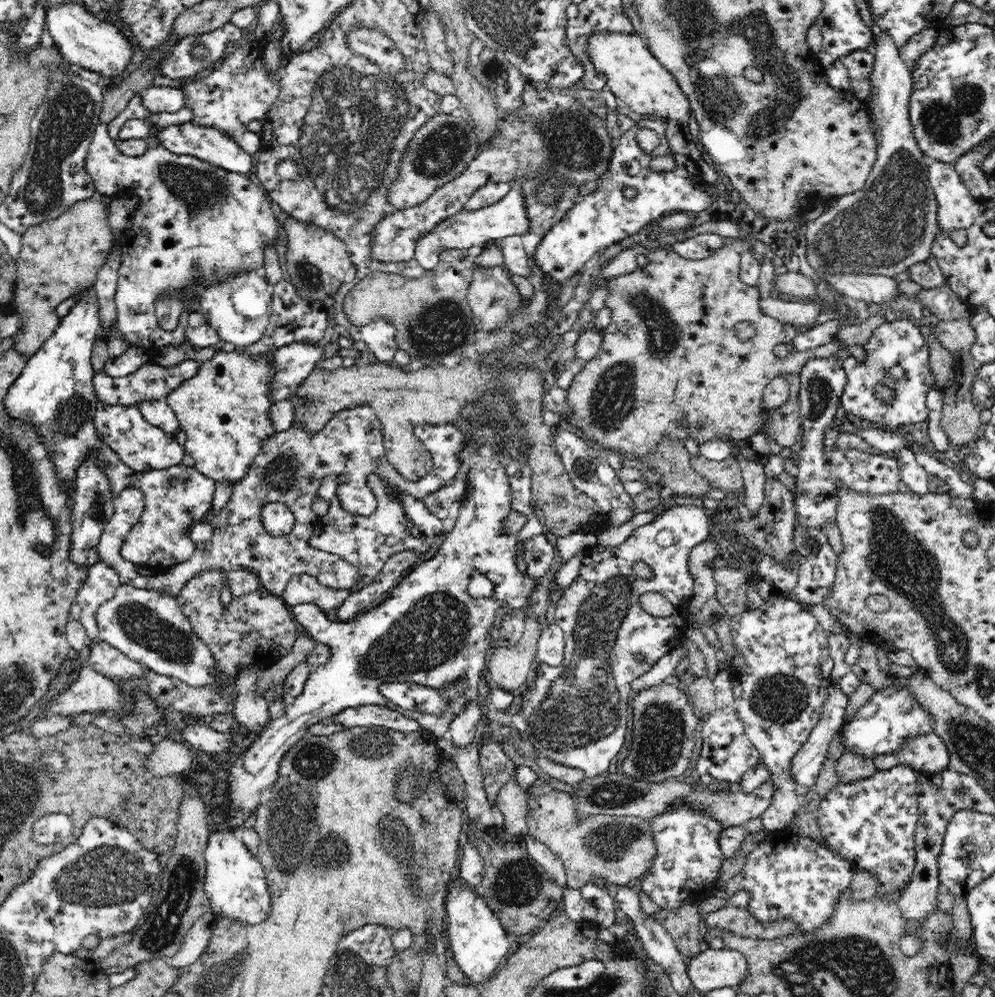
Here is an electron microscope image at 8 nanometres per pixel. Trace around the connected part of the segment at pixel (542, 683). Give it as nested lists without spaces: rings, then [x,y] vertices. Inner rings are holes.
[[[677,499],[677,505],[664,506],[656,519],[652,520],[648,524],[637,527],[632,531],[632,535],[620,545],[602,547],[596,544],[583,553],[576,580],[574,580],[574,582],[572,582],[572,584],[562,593],[562,596],[559,598],[555,608],[555,624],[560,626],[565,636],[565,648],[562,664],[560,664],[560,666],[550,666],[548,664],[539,663],[536,670],[537,678],[534,689],[532,689],[528,694],[521,709],[523,717],[528,724],[528,728],[526,728],[525,731],[526,737],[528,741],[532,743],[534,749],[536,749],[536,752],[540,756],[546,757],[546,759],[552,760],[557,764],[562,764],[563,766],[578,768],[584,772],[585,778],[588,779],[607,774],[607,770],[610,768],[612,760],[616,760],[616,756],[620,756],[620,750],[622,750],[622,747],[624,746],[626,736],[628,736],[628,732],[632,732],[632,728],[629,728],[628,726],[628,720],[632,720],[633,715],[632,696],[636,696],[636,690],[632,690],[631,687],[632,682],[634,682],[635,678],[646,674],[646,672],[654,666],[654,663],[658,658],[664,656],[668,651],[674,650],[674,648],[680,646],[680,642],[685,639],[686,631],[690,628],[688,622],[688,600],[692,598],[695,584],[688,568],[688,554],[690,554],[692,548],[697,544],[713,539],[708,528],[708,524],[710,524],[710,520],[708,520],[709,515],[710,512],[707,511],[698,501]],[[640,560],[646,566],[652,568],[653,577],[650,577],[649,579],[638,579],[638,577],[632,574],[632,564],[634,564],[634,562],[640,562]],[[646,592],[659,592],[666,598],[669,598],[669,601],[672,603],[674,608],[672,614],[670,616],[649,615],[648,612],[640,606],[640,603],[637,602],[638,598],[640,598],[640,594]],[[636,654],[641,654],[642,663],[640,663],[640,659],[636,659]]]

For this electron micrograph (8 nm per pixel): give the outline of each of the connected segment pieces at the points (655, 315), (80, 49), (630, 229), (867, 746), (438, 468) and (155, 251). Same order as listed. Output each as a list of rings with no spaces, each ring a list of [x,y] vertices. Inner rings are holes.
[[[724,237],[721,241],[722,248],[718,249],[716,253],[713,253],[713,256],[705,257],[703,260],[687,260],[684,259],[682,256],[679,256],[678,253],[674,252],[671,248],[668,246],[665,248],[660,248],[658,251],[646,251],[646,258],[649,261],[644,267],[639,267],[635,272],[629,273],[628,275],[623,275],[620,277],[617,277],[616,279],[613,279],[612,281],[606,281],[606,279],[602,279],[602,277],[597,276],[596,278],[600,278],[600,281],[597,285],[594,285],[594,288],[591,290],[590,293],[594,294],[594,290],[598,290],[600,286],[605,286],[607,290],[609,290],[608,299],[606,300],[606,303],[604,303],[604,306],[610,308],[610,311],[612,312],[612,321],[610,321],[609,326],[607,327],[606,331],[607,333],[604,334],[603,339],[600,344],[600,348],[596,352],[596,356],[592,358],[592,360],[584,361],[584,364],[582,365],[582,369],[574,375],[572,378],[572,384],[570,388],[567,390],[567,404],[568,404],[568,411],[570,411],[570,414],[566,414],[566,422],[569,422],[569,426],[571,429],[574,429],[576,432],[578,432],[581,436],[583,436],[585,439],[595,440],[599,444],[602,444],[604,447],[611,448],[612,450],[617,450],[620,452],[622,456],[630,456],[630,454],[633,454],[634,456],[646,456],[648,452],[652,452],[652,448],[656,448],[656,444],[660,442],[660,436],[664,436],[664,432],[668,433],[668,436],[675,436],[676,440],[679,440],[683,446],[684,440],[688,440],[688,438],[694,438],[698,444],[702,444],[702,442],[706,442],[706,440],[717,440],[720,438],[733,438],[733,440],[740,440],[740,439],[748,439],[753,437],[754,435],[758,434],[758,430],[760,430],[760,426],[762,426],[762,412],[767,411],[766,408],[764,408],[762,396],[764,393],[764,390],[766,389],[766,386],[770,383],[770,380],[773,378],[776,378],[777,376],[783,375],[784,373],[792,373],[796,372],[799,373],[804,365],[806,364],[808,359],[811,359],[812,357],[817,358],[828,358],[832,357],[833,354],[835,354],[837,351],[844,349],[847,344],[840,341],[838,338],[832,340],[832,342],[828,342],[828,344],[822,344],[822,346],[816,346],[816,348],[806,348],[806,350],[801,351],[792,351],[788,353],[788,358],[784,358],[784,360],[780,360],[778,356],[774,354],[773,348],[778,343],[786,342],[786,330],[784,330],[785,324],[781,321],[778,321],[774,318],[768,317],[767,314],[764,314],[764,310],[759,307],[759,303],[761,300],[761,296],[759,295],[759,290],[756,287],[750,287],[746,284],[744,284],[743,281],[740,281],[740,250],[737,247],[737,243],[734,239],[730,239],[730,237]],[[740,322],[750,322],[754,324],[756,327],[756,336],[753,338],[750,338],[746,341],[742,341],[736,337],[735,334],[735,326],[736,324]]]
[[[63,2],[50,5],[45,8],[45,19],[55,46],[68,63],[78,64],[86,70],[104,74],[104,78],[120,74],[130,64],[134,45],[130,44],[124,38],[124,34],[116,26],[112,26],[112,23],[96,14],[90,14],[85,4]]]
[[[643,118],[634,123],[616,140],[608,172],[600,176],[593,193],[580,197],[565,216],[541,238],[531,258],[544,274],[546,286],[550,289],[550,297],[553,296],[552,285],[563,284],[570,277],[580,273],[594,256],[600,256],[612,244],[619,243],[625,237],[638,232],[646,224],[657,222],[658,218],[672,210],[702,216],[702,210],[712,206],[714,200],[708,194],[708,182],[704,181],[698,166],[691,164],[686,156],[672,153],[668,148],[665,134],[665,120]],[[641,128],[656,131],[656,135],[660,137],[660,146],[656,148],[654,155],[664,156],[671,153],[678,164],[674,170],[654,171],[651,168],[652,156],[644,152],[635,139],[638,129]],[[628,186],[637,192],[633,199],[624,198],[622,193]]]
[[[888,684],[876,689],[870,700],[862,704],[849,720],[844,721],[840,731],[841,745],[846,752],[874,760],[876,756],[891,755],[894,751],[903,750],[904,744],[912,736],[924,736],[934,732],[934,729],[931,713],[915,700],[910,684]]]
[[[358,405],[355,407],[345,408],[343,411],[338,411],[328,421],[326,426],[315,434],[308,434],[308,431],[300,430],[300,427],[293,423],[288,430],[282,432],[274,432],[272,436],[268,436],[268,440],[264,440],[264,444],[260,446],[260,452],[253,457],[252,464],[248,468],[248,472],[245,473],[244,478],[240,478],[233,486],[232,496],[227,504],[218,513],[213,513],[212,516],[204,516],[201,520],[206,523],[212,523],[214,526],[213,536],[208,542],[195,544],[195,551],[192,556],[180,564],[172,567],[166,572],[155,573],[154,576],[143,578],[140,573],[137,572],[137,565],[133,562],[126,561],[120,555],[120,546],[124,542],[124,537],[130,532],[134,524],[139,521],[143,511],[143,496],[144,493],[136,487],[126,487],[124,489],[124,496],[117,495],[113,499],[114,514],[110,518],[110,522],[104,525],[102,536],[100,537],[97,551],[100,558],[106,563],[106,565],[112,566],[118,577],[120,577],[120,584],[132,585],[134,588],[146,587],[149,591],[164,591],[166,595],[178,596],[179,592],[183,589],[183,586],[199,572],[202,571],[222,571],[229,573],[232,569],[246,569],[256,573],[259,576],[259,581],[263,589],[267,589],[268,592],[274,596],[283,596],[284,588],[288,584],[288,581],[292,576],[296,574],[309,574],[320,581],[320,584],[327,586],[328,588],[352,588],[357,582],[358,570],[356,566],[350,564],[344,558],[332,552],[326,552],[325,550],[318,550],[318,548],[312,548],[308,543],[314,533],[313,523],[316,520],[316,514],[313,512],[311,504],[312,498],[315,496],[315,491],[318,490],[322,480],[330,474],[344,474],[347,478],[350,478],[350,482],[358,484],[360,480],[364,482],[366,476],[369,474],[379,474],[389,486],[405,492],[418,500],[423,500],[424,496],[436,492],[436,490],[448,484],[448,480],[454,478],[458,468],[461,466],[463,459],[463,448],[467,447],[470,443],[470,437],[462,433],[458,428],[451,424],[417,424],[413,428],[413,433],[422,441],[426,448],[429,450],[432,460],[433,468],[432,472],[426,476],[420,478],[420,480],[406,480],[400,473],[392,466],[392,463],[388,462],[384,453],[383,438],[384,438],[384,426],[376,416],[374,409],[368,405]],[[270,502],[280,502],[287,504],[288,508],[293,512],[295,516],[294,528],[288,536],[272,537],[265,531],[265,526],[262,521],[262,510],[264,504]]]
[[[99,122],[95,128],[92,142],[89,146],[88,156],[86,157],[87,173],[91,176],[92,182],[97,197],[104,197],[109,195],[121,195],[126,191],[132,193],[135,192],[137,196],[141,198],[141,206],[136,210],[135,219],[133,225],[124,230],[121,238],[118,240],[118,246],[121,250],[120,257],[121,262],[118,270],[118,283],[117,290],[114,296],[114,306],[116,307],[116,329],[120,333],[125,334],[123,338],[130,342],[133,346],[139,345],[140,348],[164,348],[166,345],[180,346],[180,343],[185,340],[186,322],[189,320],[189,314],[183,312],[179,318],[179,324],[176,325],[174,331],[166,331],[164,328],[160,328],[160,321],[156,317],[155,304],[156,300],[160,300],[160,297],[164,297],[166,293],[172,293],[173,290],[178,289],[192,289],[193,285],[197,281],[206,281],[208,286],[216,285],[217,282],[224,281],[228,277],[240,277],[241,272],[246,270],[262,271],[265,266],[264,263],[264,252],[268,247],[268,244],[273,244],[276,247],[276,242],[284,240],[281,232],[281,222],[276,219],[274,212],[270,209],[270,202],[268,202],[268,196],[266,196],[265,189],[262,189],[260,185],[255,184],[252,180],[248,179],[247,175],[241,175],[236,172],[230,172],[222,167],[214,166],[205,160],[200,160],[195,156],[190,155],[178,155],[174,152],[170,152],[167,148],[162,145],[153,145],[148,148],[140,156],[126,156],[115,143],[108,132],[107,125]]]

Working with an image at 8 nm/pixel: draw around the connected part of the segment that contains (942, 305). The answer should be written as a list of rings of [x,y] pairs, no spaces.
[[[946,282],[940,287],[919,291],[917,298],[926,308],[930,308],[932,315],[940,321],[966,319],[970,322],[968,306],[960,301]]]

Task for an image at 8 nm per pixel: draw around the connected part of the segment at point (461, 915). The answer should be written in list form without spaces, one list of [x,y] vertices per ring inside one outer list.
[[[458,880],[450,888],[450,896],[446,900],[445,912],[448,921],[448,936],[453,952],[453,959],[468,980],[488,980],[500,964],[508,957],[510,943],[506,937],[503,924],[499,917],[486,904],[485,900],[478,898],[478,894],[470,892]]]

